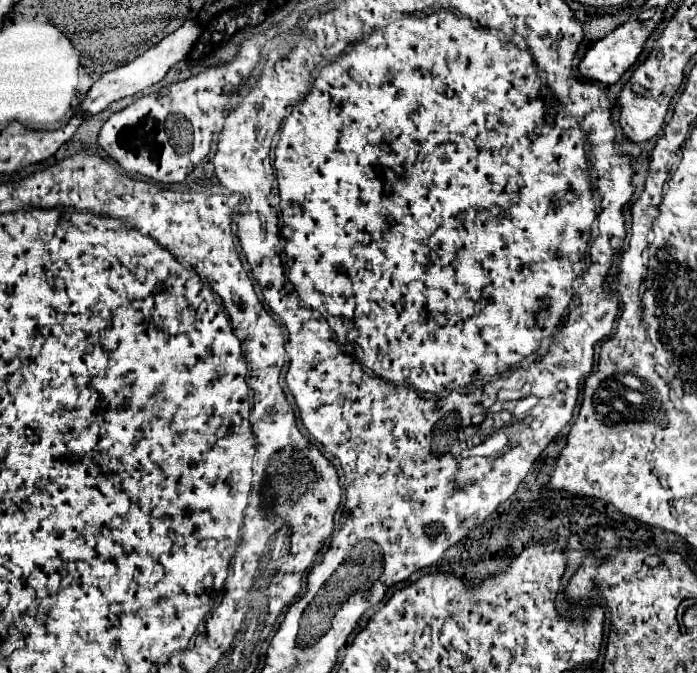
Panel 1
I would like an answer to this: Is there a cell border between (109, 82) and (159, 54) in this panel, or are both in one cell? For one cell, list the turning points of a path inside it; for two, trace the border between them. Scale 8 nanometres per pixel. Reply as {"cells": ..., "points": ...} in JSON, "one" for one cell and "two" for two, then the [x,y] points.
{"cells":"one","points":[[114,86]]}

